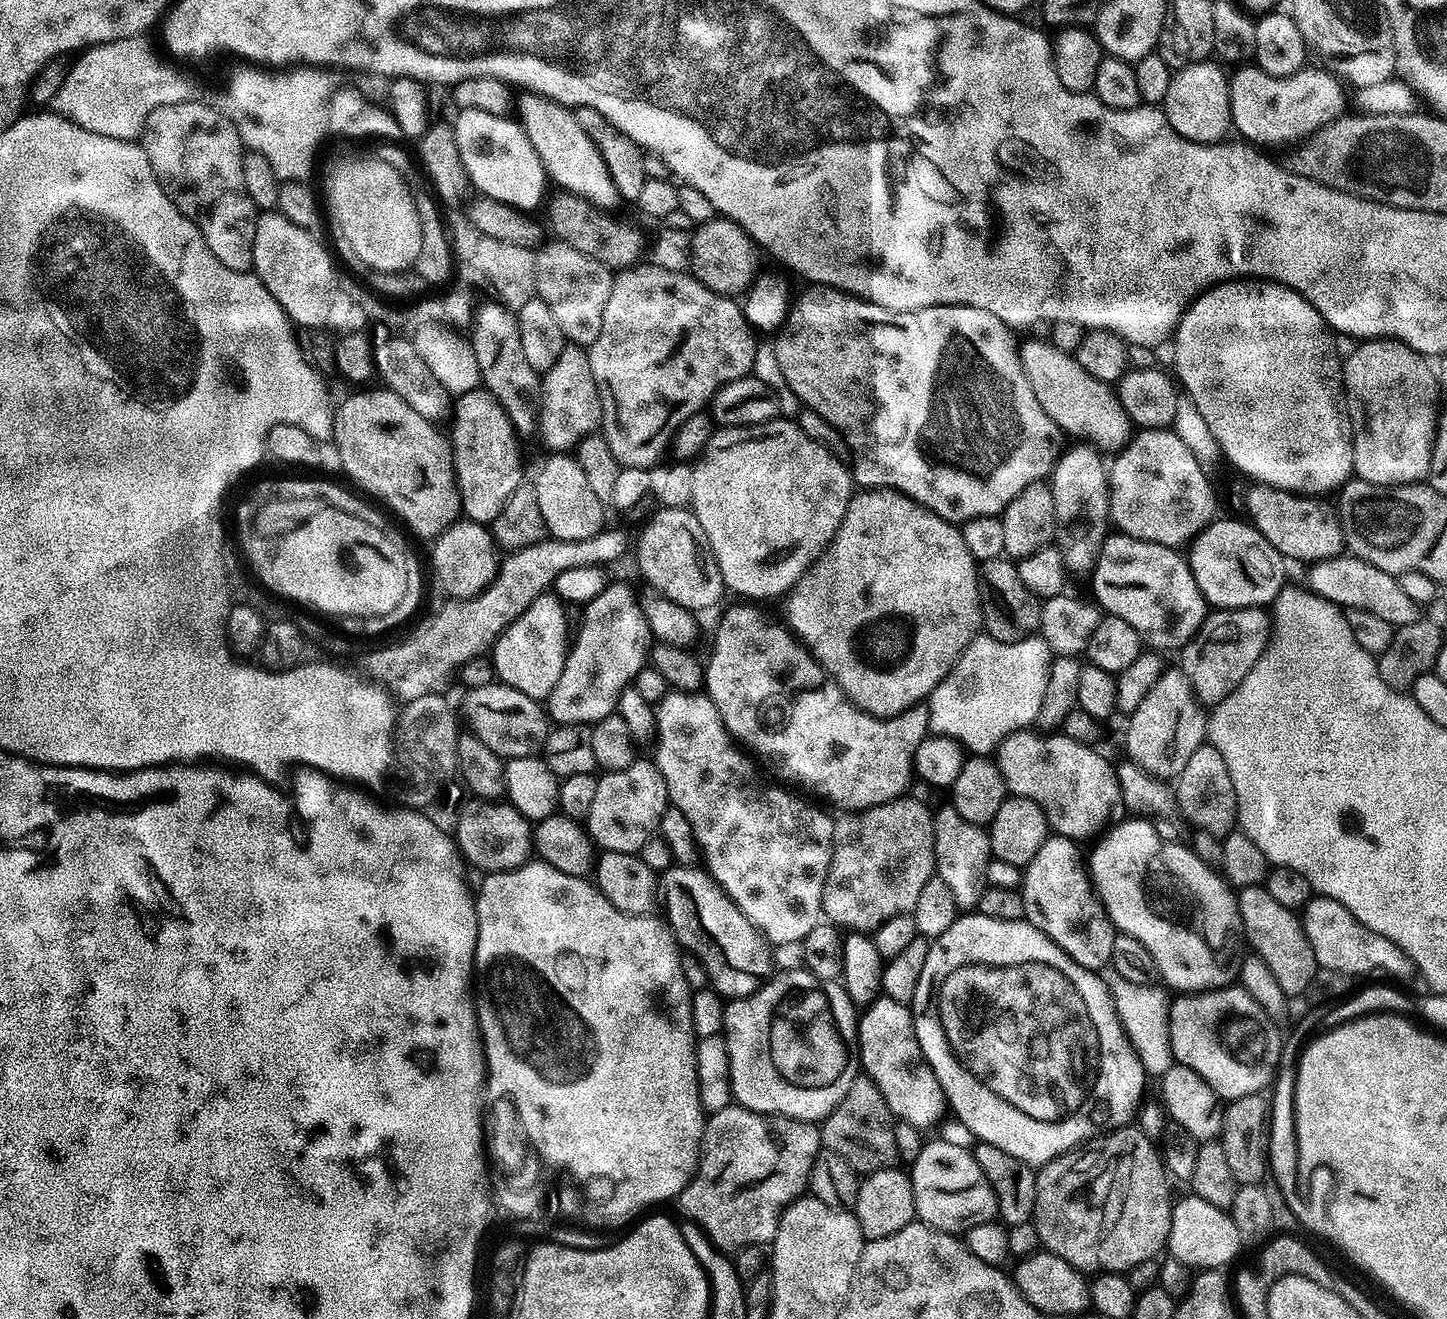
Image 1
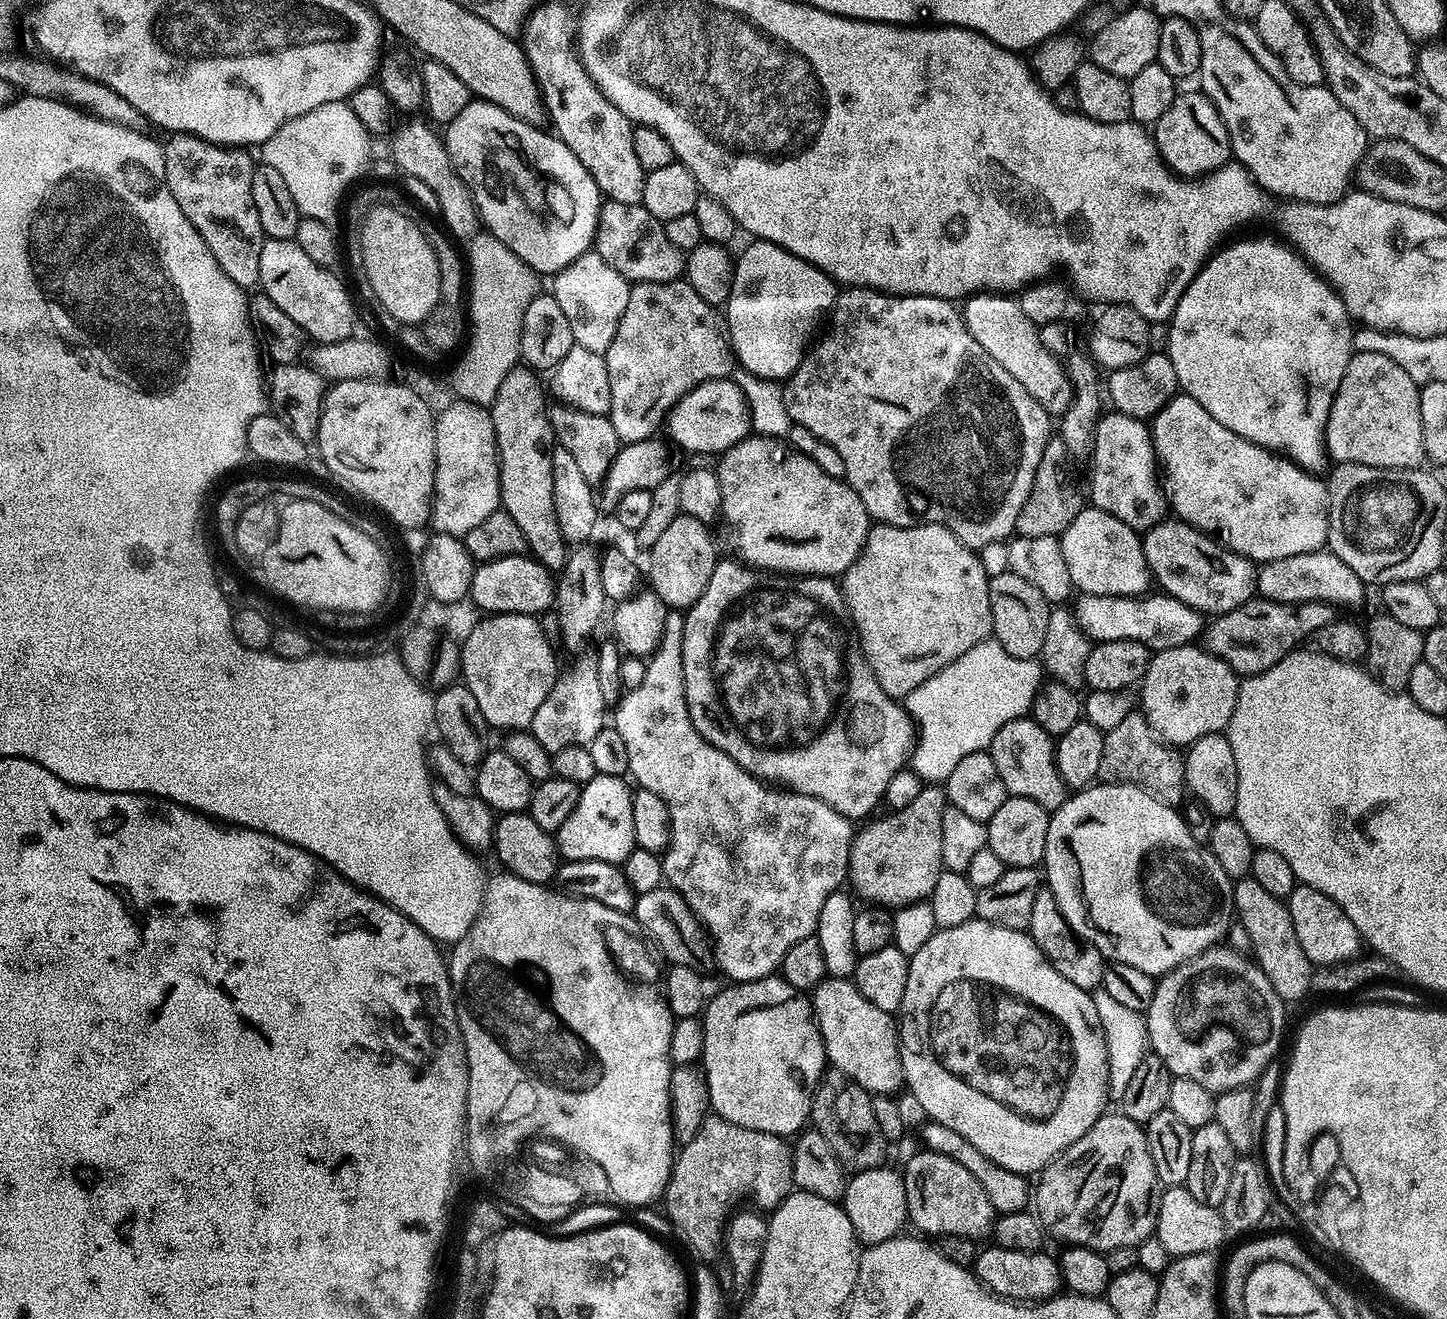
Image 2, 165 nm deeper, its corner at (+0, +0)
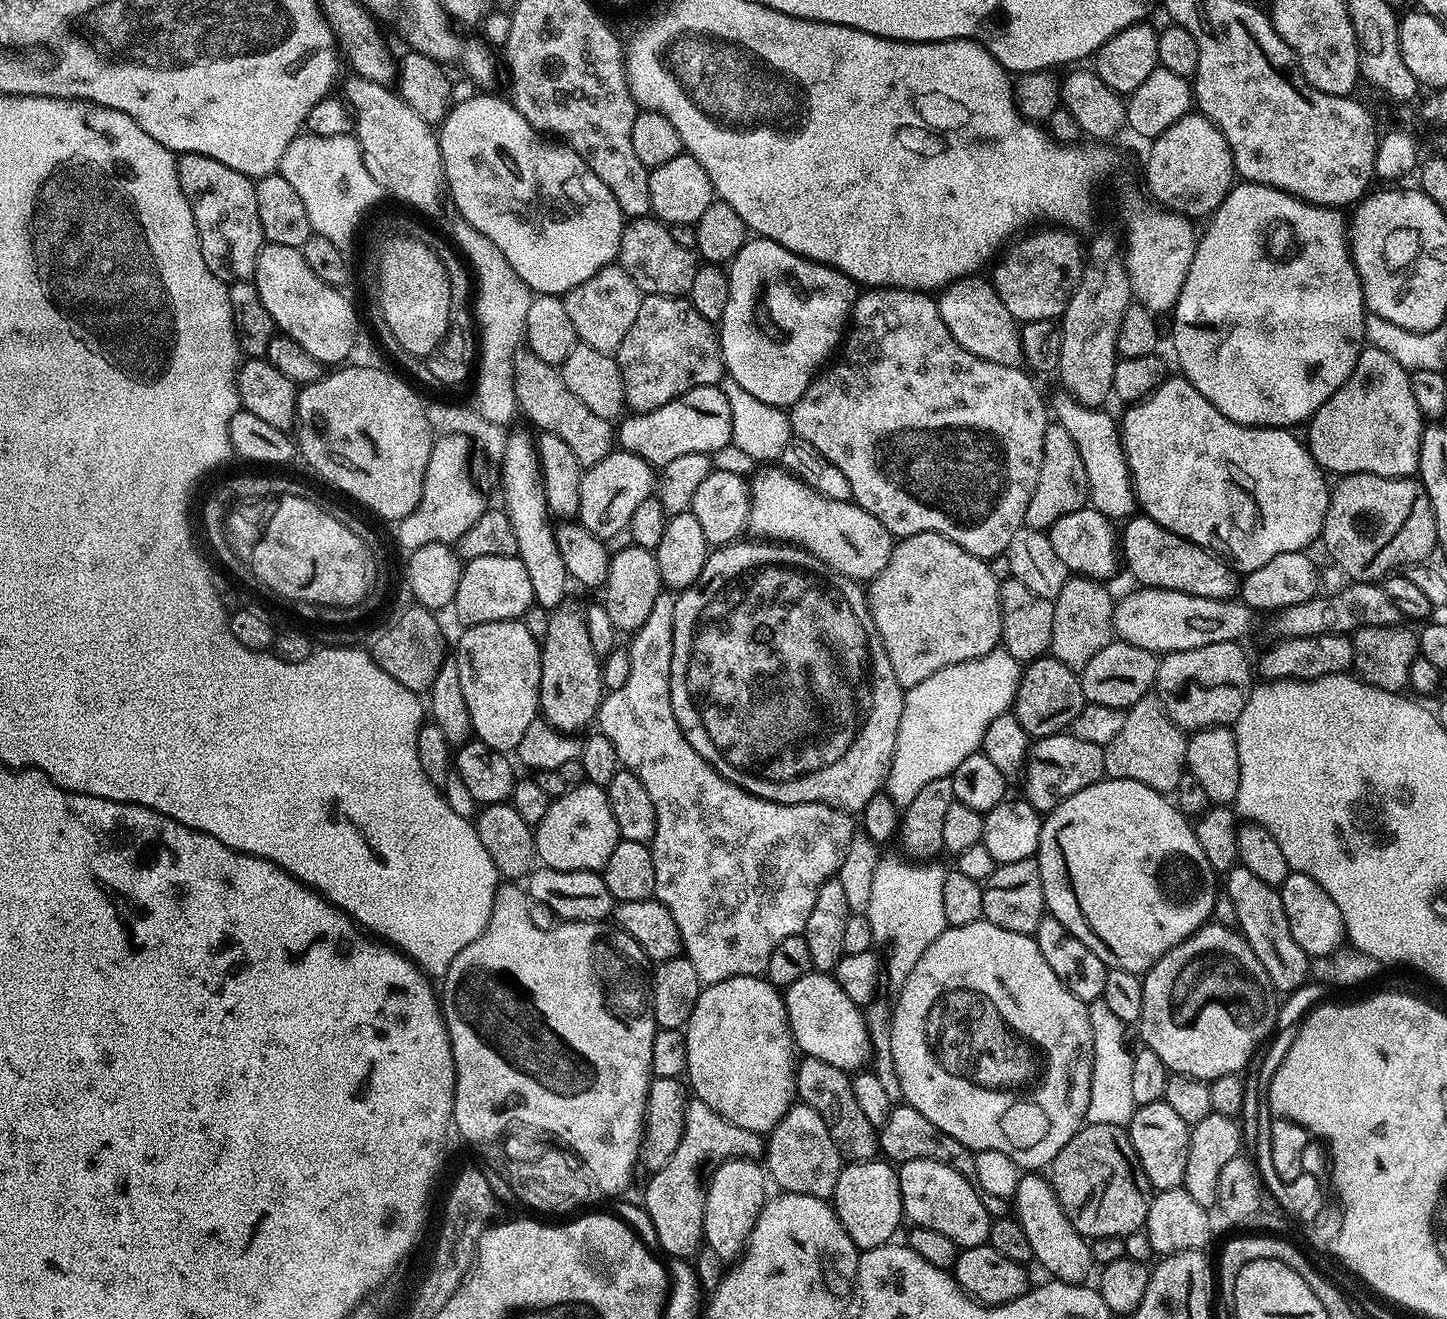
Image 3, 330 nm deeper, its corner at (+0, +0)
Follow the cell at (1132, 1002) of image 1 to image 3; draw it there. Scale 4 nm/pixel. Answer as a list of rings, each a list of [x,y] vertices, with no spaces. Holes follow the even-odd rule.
[[[1103,998],[1094,1000],[1088,1005],[1088,1017],[1092,1031],[1092,1050],[1090,1053],[1092,1085],[1090,1086],[1087,1123],[1126,1126],[1132,1121],[1132,1113],[1138,1107],[1134,1102],[1134,1093],[1130,1087],[1133,1053],[1130,1048],[1128,1052],[1127,1046],[1124,1045],[1126,1026],[1111,1012],[1110,1006],[1106,1006]]]

